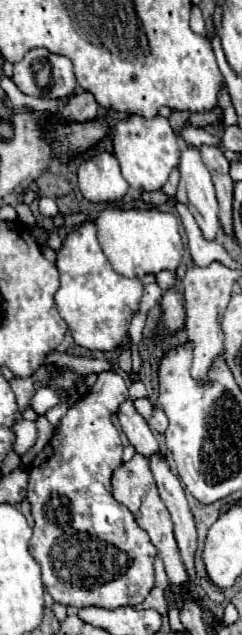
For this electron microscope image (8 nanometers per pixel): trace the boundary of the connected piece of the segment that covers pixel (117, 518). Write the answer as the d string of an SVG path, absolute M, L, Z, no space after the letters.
M103 371L103 375L97 377L97 383L91 387L91 391L81 397L69 411L67 415L59 421L51 441L45 445L45 449L41 451L41 455L37 455L31 465L29 465L29 491L27 491L27 499L31 503L31 513L33 513L33 519L35 519L35 525L33 525L33 537L29 541L29 549L31 549L31 555L35 557L35 561L41 565L41 571L43 571L43 583L45 583L45 589L49 591L49 595L53 597L53 601L57 603L63 603L63 605L71 605L71 607L87 607L87 605L95 605L95 607L105 607L105 609L117 609L117 607L125 607L125 605L139 605L147 595L149 591L153 589L155 585L155 569L153 569L153 563L155 563L155 555L157 555L157 549L153 549L153 543L149 539L149 535L135 523L131 511L127 507L123 507L121 503L117 503L111 495L111 473L123 463L121 461L121 453L123 453L123 443L121 443L121 437L119 437L119 429L113 425L111 421L111 413L115 413L121 405L123 399L127 399L129 391L127 391L127 385L123 381L123 377L117 373L117 371Z

